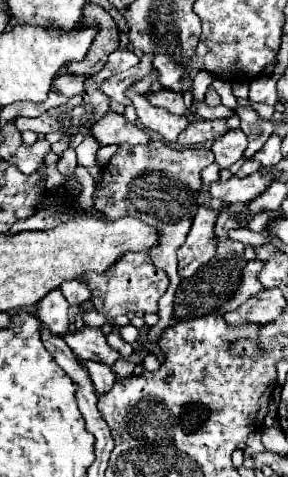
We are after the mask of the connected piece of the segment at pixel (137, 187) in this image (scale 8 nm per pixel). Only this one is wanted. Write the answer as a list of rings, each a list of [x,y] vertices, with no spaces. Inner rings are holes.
[[[153,140],[147,146],[129,146],[121,144],[117,154],[103,168],[103,182],[95,188],[93,208],[101,212],[105,218],[115,220],[119,216],[137,216],[139,220],[159,228],[159,236],[163,236],[163,244],[153,248],[153,264],[161,268],[169,278],[171,286],[167,294],[161,298],[158,307],[159,321],[149,328],[147,341],[158,343],[173,316],[173,298],[181,284],[181,276],[177,274],[177,248],[185,242],[187,232],[197,214],[197,196],[201,192],[201,170],[213,164],[213,152],[207,148],[183,148],[175,150],[161,140]],[[149,172],[157,172],[161,178],[157,182],[135,182]]]

